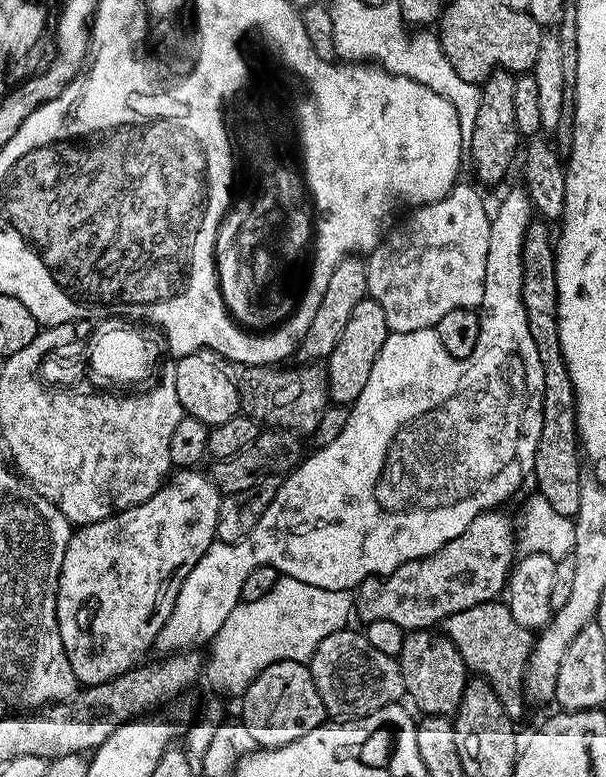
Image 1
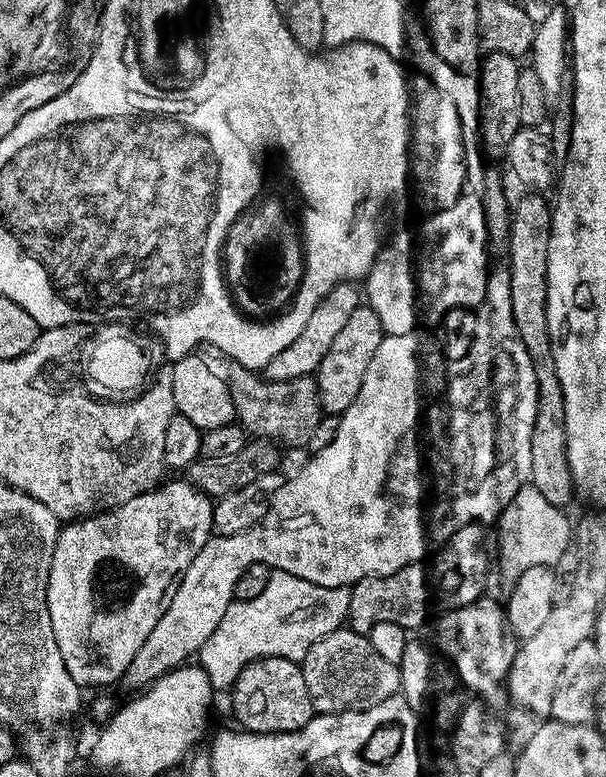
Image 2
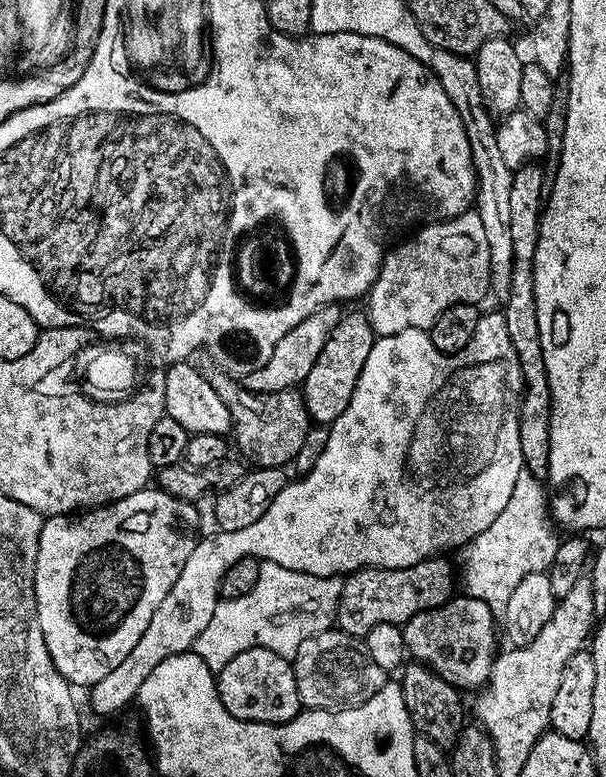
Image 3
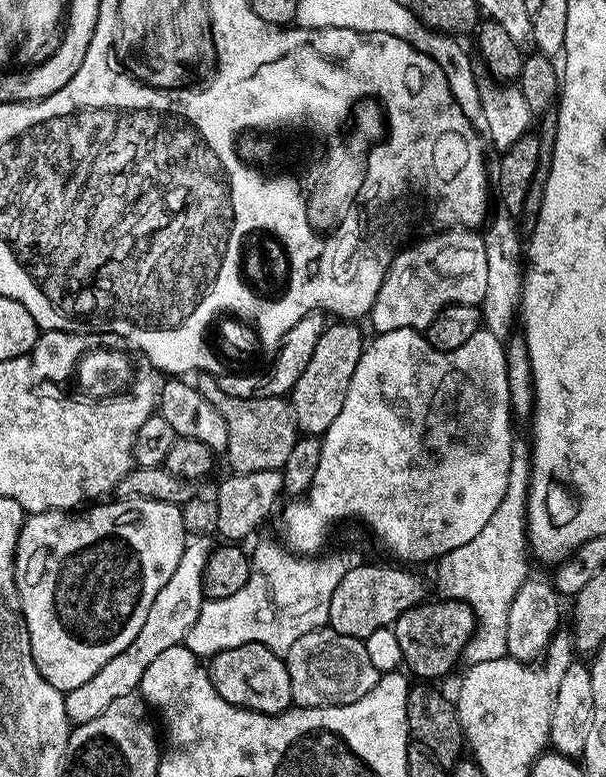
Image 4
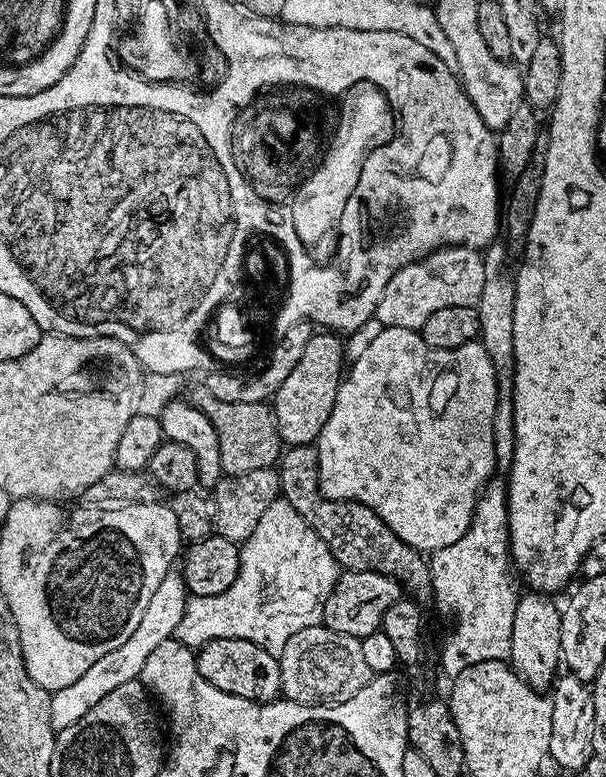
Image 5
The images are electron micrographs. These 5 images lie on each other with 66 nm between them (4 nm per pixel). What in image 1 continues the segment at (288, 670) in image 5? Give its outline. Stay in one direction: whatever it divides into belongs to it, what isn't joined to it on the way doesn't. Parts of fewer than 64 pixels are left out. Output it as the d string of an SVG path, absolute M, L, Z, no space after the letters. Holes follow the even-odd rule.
M360 630L335 632L330 634L330 638L322 638L307 666L312 671L314 686L318 688L324 711L332 718L369 716L371 712L401 703L406 696L399 663L376 650Z

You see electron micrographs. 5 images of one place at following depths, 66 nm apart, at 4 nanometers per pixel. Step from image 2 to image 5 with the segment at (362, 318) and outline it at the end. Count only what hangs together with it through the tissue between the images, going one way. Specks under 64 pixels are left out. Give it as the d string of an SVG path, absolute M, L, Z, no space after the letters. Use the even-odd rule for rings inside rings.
M331 330L317 331L310 342L306 342L302 358L298 358L298 364L270 401L276 432L285 445L315 445L320 439L322 426L326 426L326 418L330 418L330 410L334 410L334 398L338 398L345 360L345 341Z

